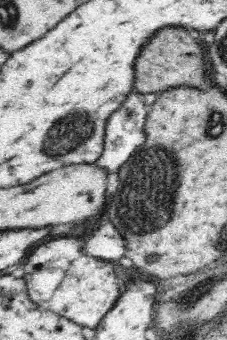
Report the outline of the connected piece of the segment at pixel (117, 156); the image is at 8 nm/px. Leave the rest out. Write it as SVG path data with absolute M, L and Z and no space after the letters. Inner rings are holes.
M131 93L125 104L113 116L109 117L106 126L104 151L93 164L103 175L119 173L123 168L122 166L133 156L135 150L141 146L143 124L145 124L149 111L149 107L145 106L142 101L140 94Z

